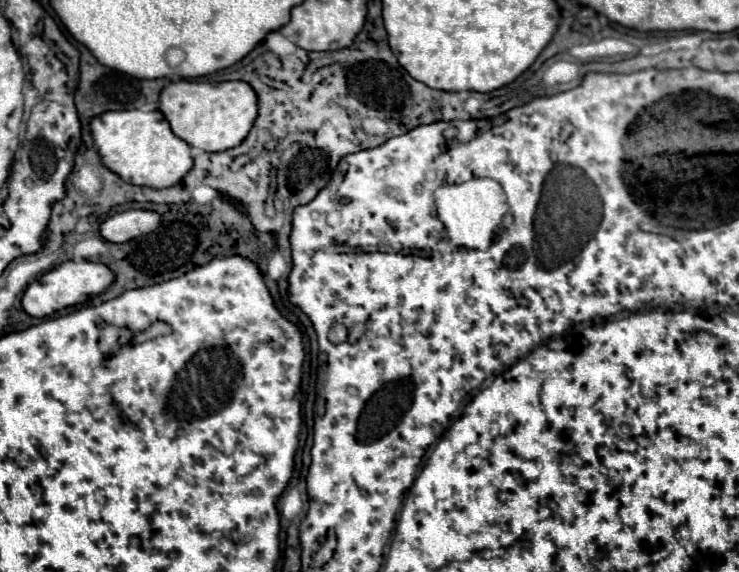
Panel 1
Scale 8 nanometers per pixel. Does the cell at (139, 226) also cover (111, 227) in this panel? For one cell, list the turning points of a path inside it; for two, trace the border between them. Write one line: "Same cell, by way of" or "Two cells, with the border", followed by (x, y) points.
Same cell, by way of (125, 226)

